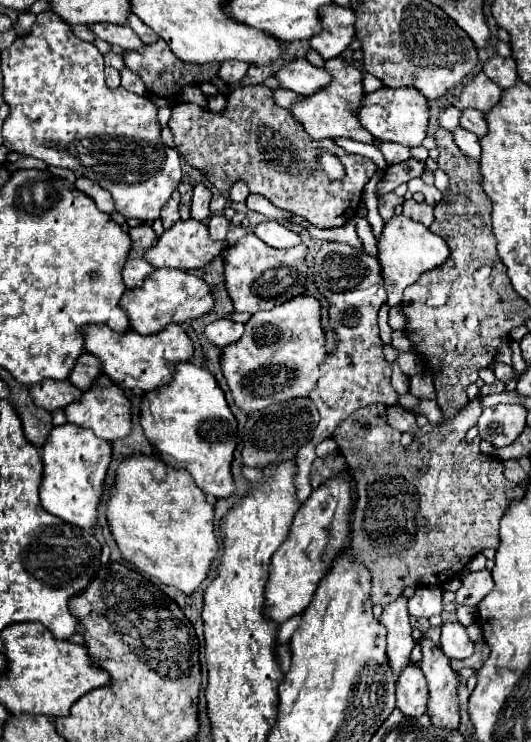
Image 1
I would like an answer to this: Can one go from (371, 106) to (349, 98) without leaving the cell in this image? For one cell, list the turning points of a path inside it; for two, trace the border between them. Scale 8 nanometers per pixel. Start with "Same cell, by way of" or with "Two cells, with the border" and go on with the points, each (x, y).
Two cells, with the border (365, 94), (357, 110), (358, 119), (360, 119), (363, 128), (380, 141), (399, 143), (404, 145), (404, 147), (409, 147), (411, 150)

